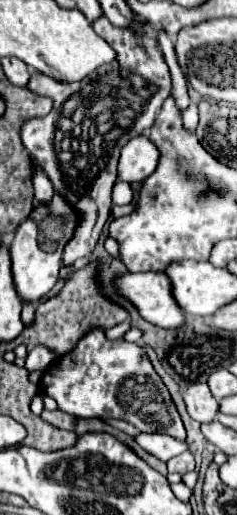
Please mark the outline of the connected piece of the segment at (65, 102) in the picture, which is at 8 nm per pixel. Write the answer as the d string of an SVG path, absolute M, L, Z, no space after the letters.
M105 17L97 19L93 29L117 51L117 59L77 83L59 83L33 71L27 87L37 95L49 97L53 101L53 111L45 117L31 119L21 129L23 145L33 155L39 169L79 215L75 233L65 245L65 265L73 265L77 259L93 253L101 229L109 219L119 153L129 139L153 125L161 103L171 91L169 67L155 43L155 31L147 23L145 31L149 31L149 39L137 39L131 31L113 27Z

